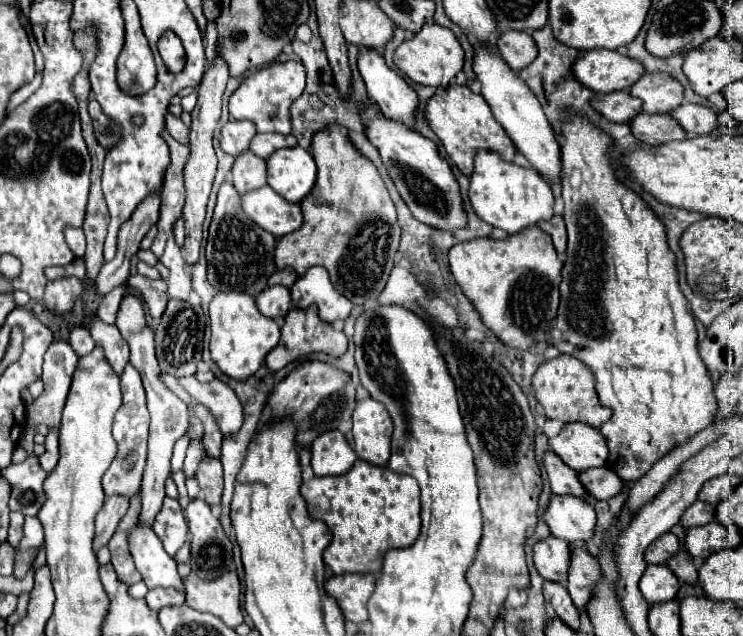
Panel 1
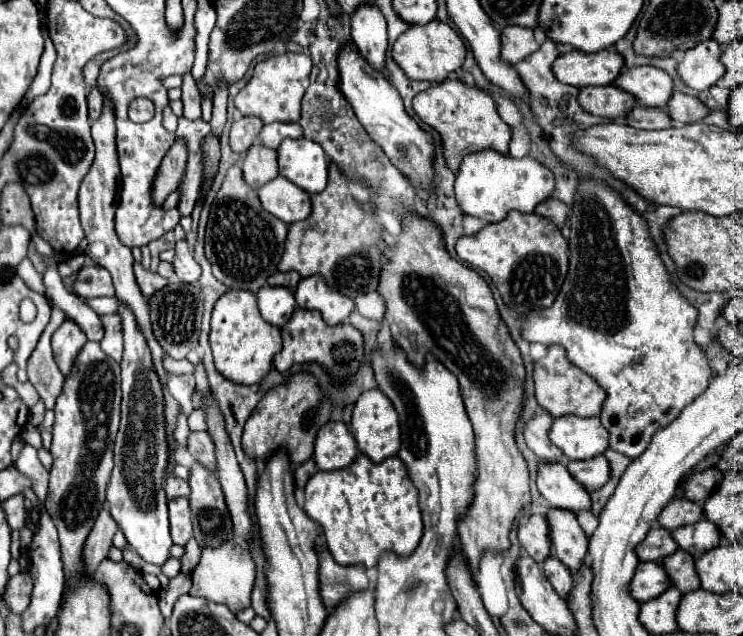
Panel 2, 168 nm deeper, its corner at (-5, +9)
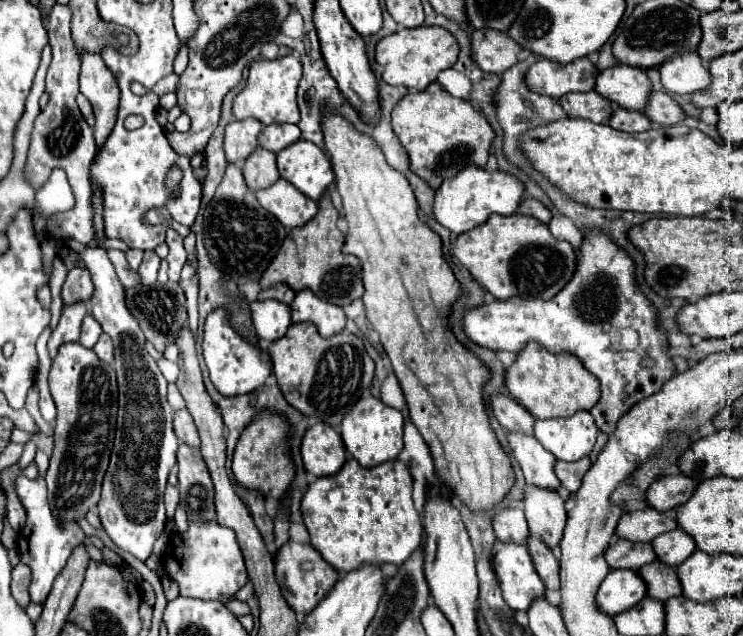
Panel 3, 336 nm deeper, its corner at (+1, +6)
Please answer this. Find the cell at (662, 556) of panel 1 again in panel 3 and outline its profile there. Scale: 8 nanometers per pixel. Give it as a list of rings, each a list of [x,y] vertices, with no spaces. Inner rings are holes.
[[[614,539],[604,553],[612,569],[632,569],[638,571],[642,565],[656,559],[654,547],[650,543],[634,543],[626,539]]]

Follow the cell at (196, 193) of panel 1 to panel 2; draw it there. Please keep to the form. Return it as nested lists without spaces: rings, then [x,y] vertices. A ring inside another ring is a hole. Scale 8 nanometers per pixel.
[[[208,134],[204,140],[204,170],[206,170],[204,190],[210,188],[210,180],[218,170],[218,160],[220,160],[220,144],[212,134]]]

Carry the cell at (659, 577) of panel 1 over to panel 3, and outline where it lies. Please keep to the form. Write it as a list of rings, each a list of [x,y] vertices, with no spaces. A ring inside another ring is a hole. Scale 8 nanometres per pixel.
[[[614,569],[602,581],[596,603],[608,615],[618,615],[646,597],[646,581],[642,581],[638,571]]]

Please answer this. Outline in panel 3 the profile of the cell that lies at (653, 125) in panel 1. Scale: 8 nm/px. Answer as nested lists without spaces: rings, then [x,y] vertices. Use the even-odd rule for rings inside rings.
[[[614,109],[614,115],[610,119],[610,127],[618,131],[630,131],[640,133],[652,129],[652,121],[642,111],[630,111],[630,109]]]

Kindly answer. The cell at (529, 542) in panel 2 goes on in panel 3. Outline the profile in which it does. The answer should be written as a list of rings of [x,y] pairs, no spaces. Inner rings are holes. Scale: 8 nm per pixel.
[[[504,509],[494,517],[494,533],[498,541],[526,545],[530,531],[522,509]]]

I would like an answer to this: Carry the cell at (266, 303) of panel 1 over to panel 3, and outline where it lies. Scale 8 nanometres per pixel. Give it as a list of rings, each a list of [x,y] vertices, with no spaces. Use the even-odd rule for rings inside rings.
[[[268,299],[268,301],[254,301],[250,303],[254,331],[262,345],[268,345],[282,337],[290,327],[290,309],[282,301]]]

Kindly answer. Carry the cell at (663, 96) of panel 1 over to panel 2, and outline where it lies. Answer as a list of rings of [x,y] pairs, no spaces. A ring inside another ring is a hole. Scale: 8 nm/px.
[[[654,66],[624,68],[614,80],[614,86],[632,94],[642,106],[664,108],[672,96],[672,78]]]

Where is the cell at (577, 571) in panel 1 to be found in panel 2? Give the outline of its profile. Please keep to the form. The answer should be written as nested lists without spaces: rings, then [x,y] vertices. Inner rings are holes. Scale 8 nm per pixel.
[[[550,508],[546,520],[550,528],[548,536],[552,542],[552,554],[562,560],[570,568],[570,572],[578,570],[588,552],[588,538],[576,520],[576,514],[572,514],[570,510]]]

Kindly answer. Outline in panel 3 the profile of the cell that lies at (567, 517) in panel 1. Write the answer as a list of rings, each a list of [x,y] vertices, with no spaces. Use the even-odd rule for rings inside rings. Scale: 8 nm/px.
[[[508,433],[508,441],[514,453],[514,459],[520,463],[526,483],[532,487],[542,487],[550,491],[560,489],[560,481],[554,473],[554,455],[548,453],[536,437],[522,433]]]

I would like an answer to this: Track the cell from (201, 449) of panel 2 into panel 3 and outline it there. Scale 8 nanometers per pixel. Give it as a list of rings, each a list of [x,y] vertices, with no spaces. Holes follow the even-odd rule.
[[[180,411],[180,413],[174,415],[174,433],[182,443],[186,443],[186,445],[190,445],[194,449],[200,447],[198,431],[196,431],[196,425],[194,425],[188,411]]]

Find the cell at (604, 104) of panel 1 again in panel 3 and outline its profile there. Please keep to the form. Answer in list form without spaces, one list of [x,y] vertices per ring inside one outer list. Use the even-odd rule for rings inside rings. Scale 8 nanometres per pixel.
[[[596,91],[566,93],[560,97],[560,105],[568,117],[580,117],[594,123],[608,123],[612,115],[612,103]]]

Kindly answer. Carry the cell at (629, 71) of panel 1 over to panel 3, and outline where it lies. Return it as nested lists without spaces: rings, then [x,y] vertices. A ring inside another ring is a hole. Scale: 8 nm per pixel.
[[[588,57],[568,65],[538,59],[526,73],[526,85],[534,93],[560,99],[570,91],[592,91],[596,85],[596,75],[598,69]]]

